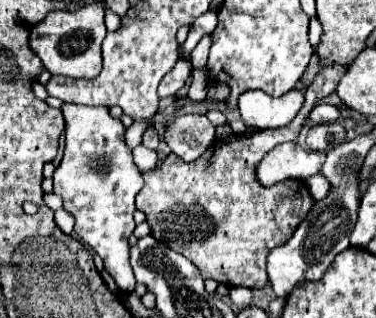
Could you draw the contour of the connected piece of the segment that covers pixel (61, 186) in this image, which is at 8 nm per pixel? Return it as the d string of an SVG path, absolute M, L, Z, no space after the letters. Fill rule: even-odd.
M64 103L60 109L66 121L66 129L64 129L66 147L64 147L62 161L54 171L54 193L64 199L64 209L76 219L74 223L76 237L82 243L86 243L94 253L100 255L100 259L104 261L104 269L114 277L120 291L130 293L134 291L136 279L128 261L130 257L128 237L132 235L136 227L134 217L132 217L132 213L136 211L134 199L138 191L142 189L144 181L142 181L142 173L132 161L132 149L126 147L126 137L124 137L126 127L122 125L118 117L110 115L108 107L86 107L86 105L76 105L76 103Z

